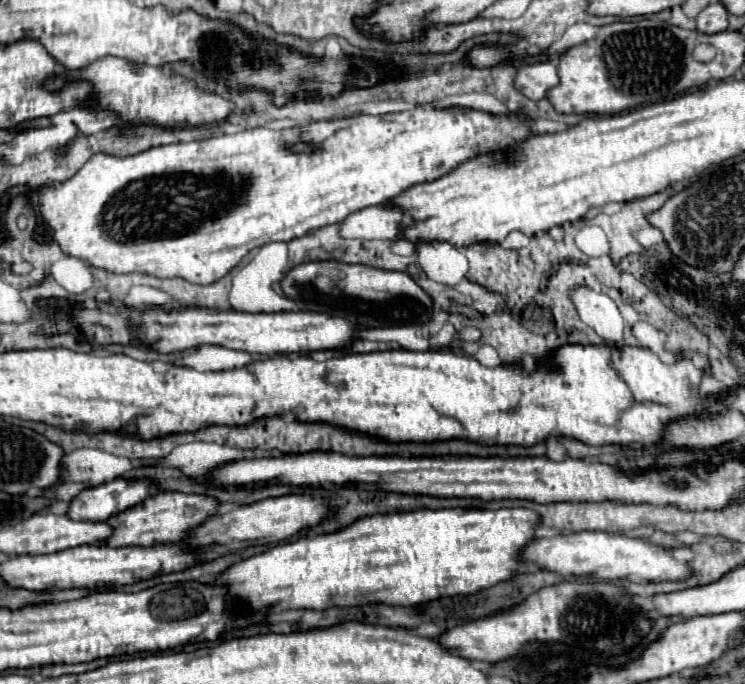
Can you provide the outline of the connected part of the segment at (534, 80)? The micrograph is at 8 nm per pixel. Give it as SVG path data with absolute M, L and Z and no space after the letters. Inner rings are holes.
M549 61L539 63L525 63L517 69L515 75L515 87L529 99L543 99L547 89L555 87L559 83L555 65Z

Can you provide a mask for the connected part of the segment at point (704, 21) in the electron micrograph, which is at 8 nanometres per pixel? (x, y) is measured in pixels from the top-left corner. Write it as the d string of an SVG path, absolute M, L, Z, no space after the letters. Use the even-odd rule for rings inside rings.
M715 1L715 3L707 5L697 15L695 21L697 21L697 31L705 33L705 35L727 31L727 9L719 1Z

